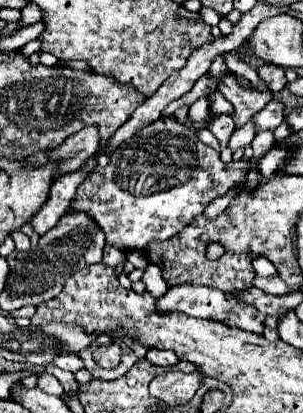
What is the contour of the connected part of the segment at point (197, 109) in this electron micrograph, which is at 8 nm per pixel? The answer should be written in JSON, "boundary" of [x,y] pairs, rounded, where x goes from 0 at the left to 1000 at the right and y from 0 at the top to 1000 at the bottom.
{"boundary":[[[680,232],[653,237],[653,242],[627,257],[627,266],[620,266],[627,286],[640,286],[647,295],[667,295],[667,286],[680,286],[686,271],[693,271],[693,266],[686,266],[686,237],[680,237]]]}

